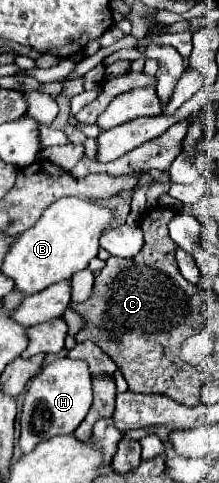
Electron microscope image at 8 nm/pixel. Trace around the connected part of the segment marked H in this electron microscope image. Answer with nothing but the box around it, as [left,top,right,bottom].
[20,357,92,453]

